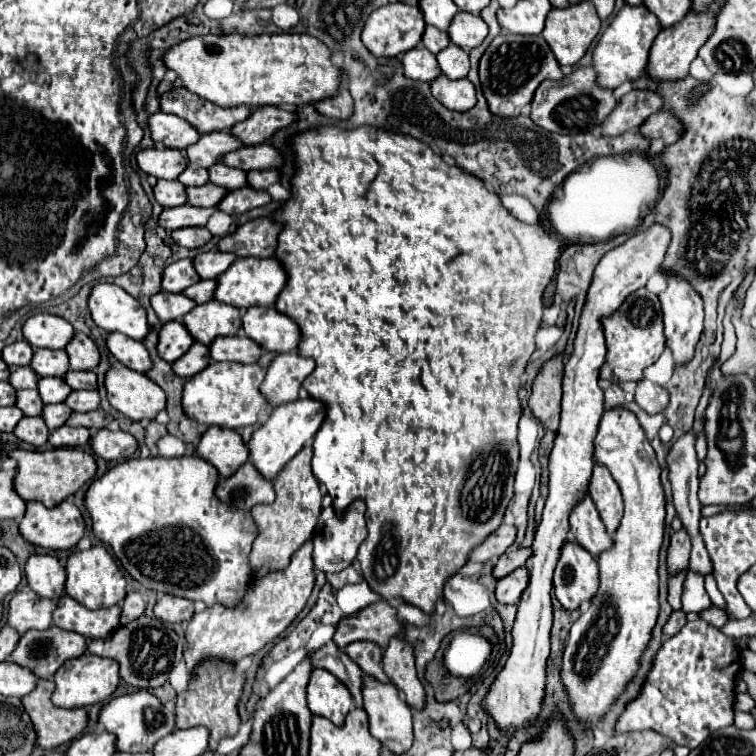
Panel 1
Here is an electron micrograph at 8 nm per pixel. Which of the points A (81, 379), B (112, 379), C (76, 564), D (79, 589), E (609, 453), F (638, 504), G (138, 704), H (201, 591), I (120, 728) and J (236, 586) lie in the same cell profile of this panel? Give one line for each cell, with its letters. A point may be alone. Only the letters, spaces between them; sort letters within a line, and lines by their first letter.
A
B
C D
E F
G I
H J

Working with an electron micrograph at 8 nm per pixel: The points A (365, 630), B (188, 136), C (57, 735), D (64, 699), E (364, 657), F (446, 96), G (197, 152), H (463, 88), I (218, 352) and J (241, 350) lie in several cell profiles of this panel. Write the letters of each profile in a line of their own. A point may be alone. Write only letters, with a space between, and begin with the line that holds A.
A
B
C
D
E
F H
G
I J

